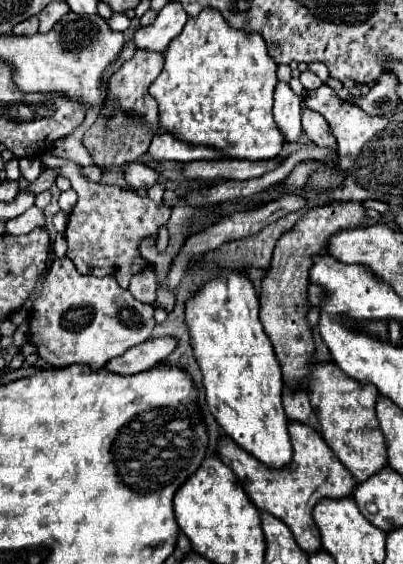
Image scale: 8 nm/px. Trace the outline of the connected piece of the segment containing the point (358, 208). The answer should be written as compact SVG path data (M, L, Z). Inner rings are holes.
M329 202L323 206L313 206L299 222L285 232L273 252L271 266L267 270L267 276L261 282L261 294L259 294L259 318L261 324L273 342L277 360L281 362L283 378L285 382L305 382L309 376L309 362L313 352L313 338L311 328L305 320L307 314L307 274L313 266L315 256L321 256L327 248L327 242L333 234L347 228L357 228L365 222L365 206L359 202Z

